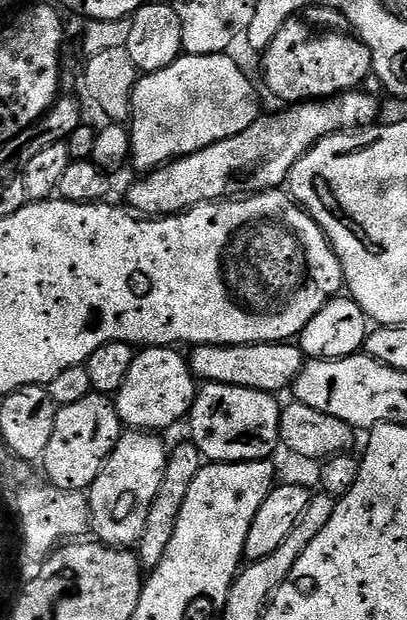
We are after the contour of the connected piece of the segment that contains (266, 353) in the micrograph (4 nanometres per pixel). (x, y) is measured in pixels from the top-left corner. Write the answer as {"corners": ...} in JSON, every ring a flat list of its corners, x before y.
{"corners":[[289,341,252,343,238,347,194,347,191,351,191,366,193,374,198,380,270,393,281,393,284,387,285,390,292,388,297,374,301,372,301,368,305,366,306,362,300,346]]}

